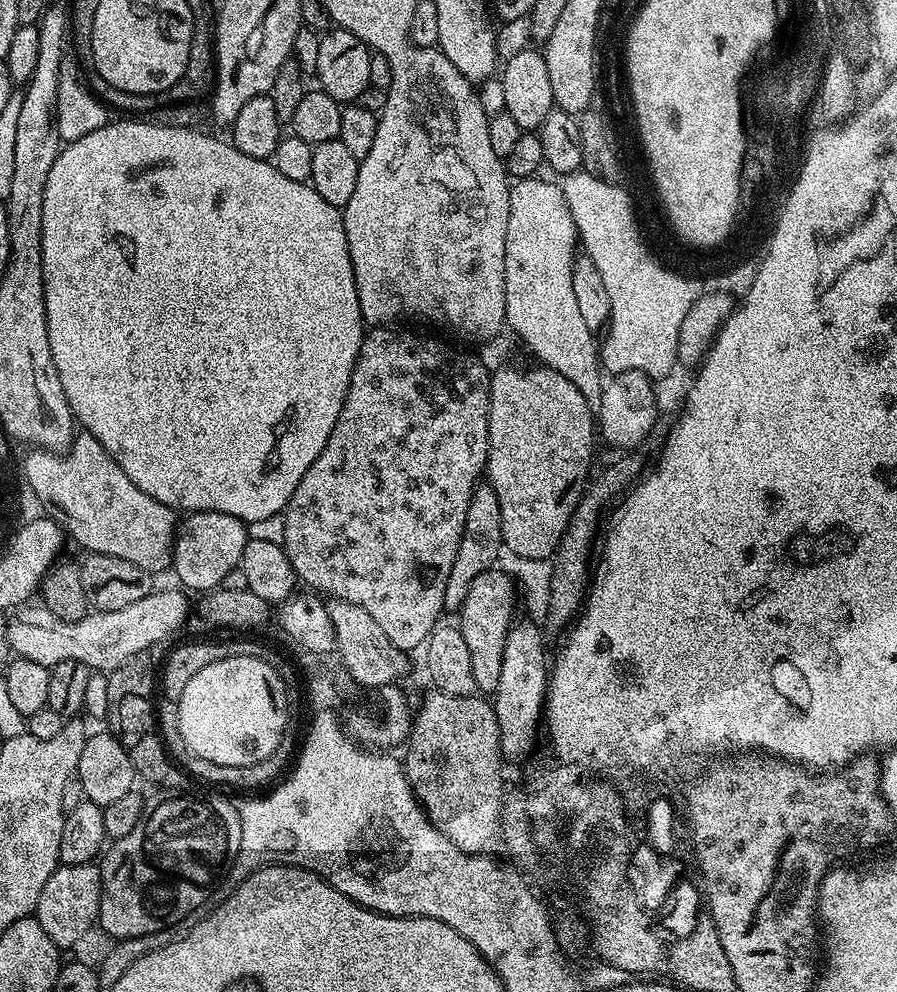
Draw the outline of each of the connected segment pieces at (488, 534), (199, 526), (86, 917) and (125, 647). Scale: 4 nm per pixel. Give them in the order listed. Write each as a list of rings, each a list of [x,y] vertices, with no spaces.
[[[481,482],[472,491],[462,538],[458,542],[458,554],[454,554],[454,566],[450,566],[450,578],[446,578],[444,607],[449,613],[459,613],[462,602],[466,602],[466,593],[470,591],[474,578],[478,578],[478,574],[497,563],[496,555],[502,552],[503,542],[502,514],[498,506],[498,496],[491,484]]]
[[[194,512],[185,515],[179,521],[176,530],[176,539],[172,541],[172,566],[171,571],[185,584],[185,589],[193,588],[196,594],[211,592],[223,585],[226,574],[230,570],[240,567],[240,559],[250,537],[249,525],[244,521],[234,518],[230,514],[221,512]]]
[[[95,863],[82,866],[60,864],[54,870],[54,874],[50,874],[46,886],[42,886],[42,898],[38,898],[34,915],[56,947],[67,950],[71,944],[78,943],[91,928],[94,928],[100,914],[101,894],[100,870]]]
[[[154,590],[146,598],[139,602],[133,602],[130,606],[125,606],[123,610],[110,610],[109,612],[89,611],[86,618],[78,622],[66,622],[43,606],[24,606],[15,613],[13,620],[7,621],[8,625],[8,647],[21,660],[38,662],[39,664],[54,665],[58,662],[73,660],[82,662],[93,673],[109,674],[115,671],[115,666],[123,661],[123,658],[132,655],[132,652],[146,650],[153,646],[159,645],[167,636],[172,636],[184,624],[184,619],[188,616],[188,600],[183,596],[185,593],[180,592],[160,592]]]

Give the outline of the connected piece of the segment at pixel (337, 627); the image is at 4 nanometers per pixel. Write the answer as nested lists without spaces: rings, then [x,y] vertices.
[[[345,600],[327,601],[330,614],[330,632],[336,635],[336,648],[340,651],[339,663],[344,664],[351,683],[361,684],[364,688],[382,690],[388,684],[396,684],[399,676],[408,672],[409,653],[404,652],[390,638],[386,638],[386,630],[362,610],[362,606],[351,604]]]

